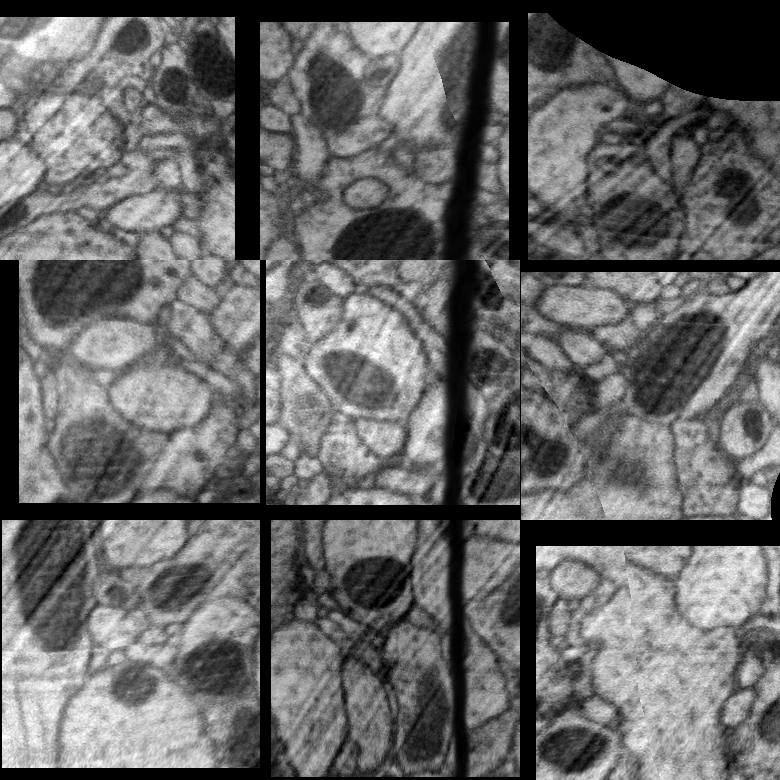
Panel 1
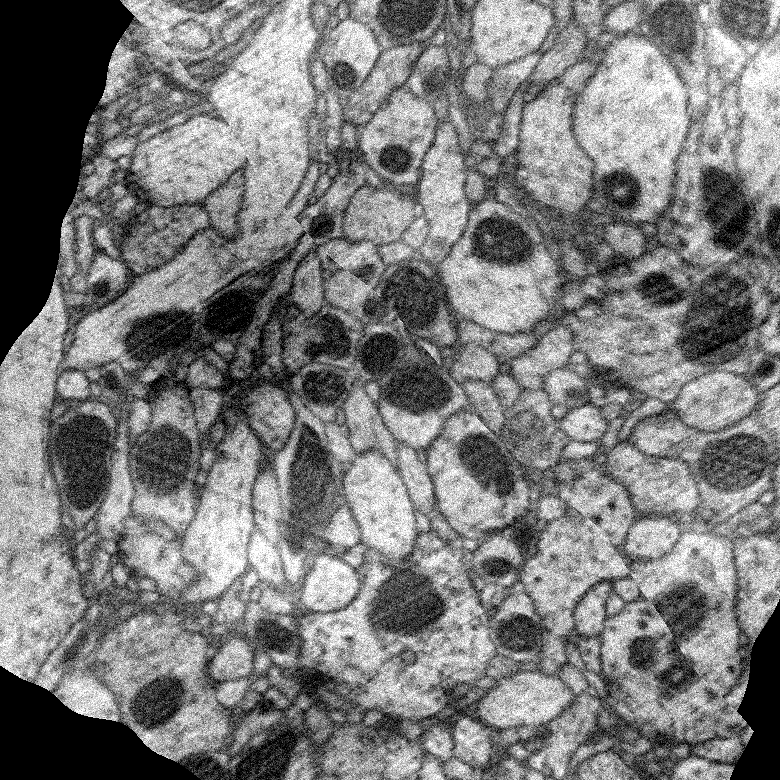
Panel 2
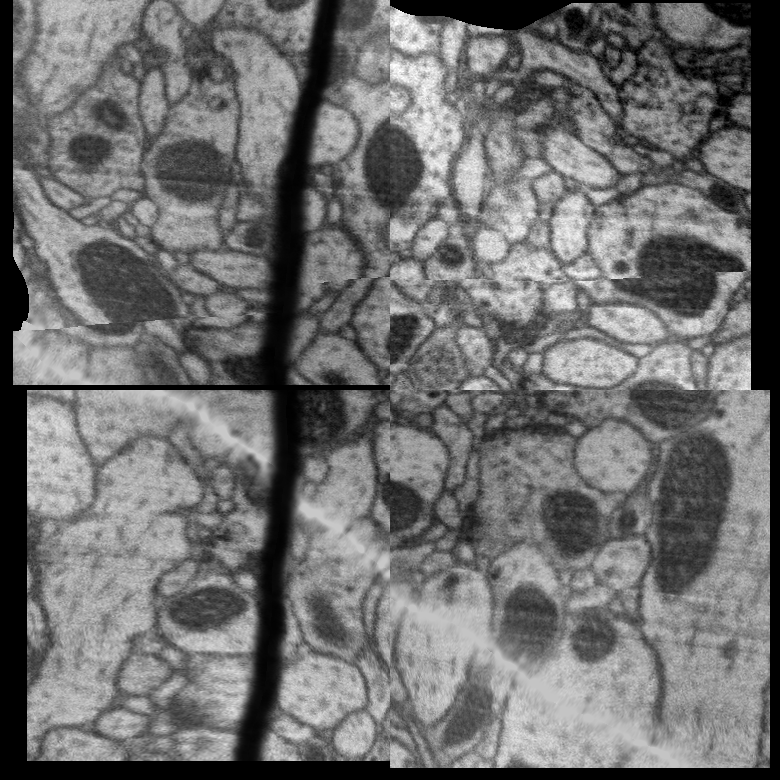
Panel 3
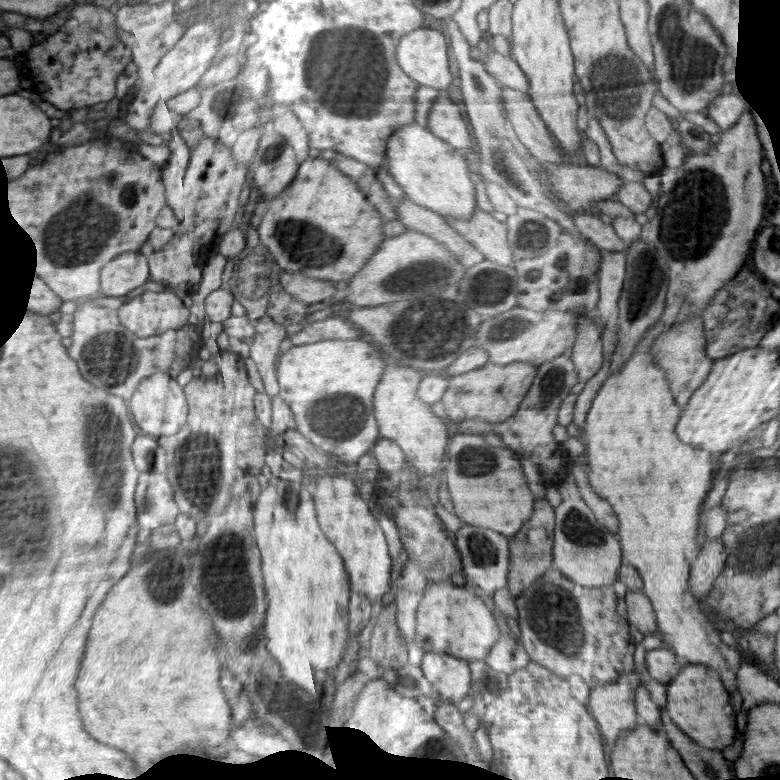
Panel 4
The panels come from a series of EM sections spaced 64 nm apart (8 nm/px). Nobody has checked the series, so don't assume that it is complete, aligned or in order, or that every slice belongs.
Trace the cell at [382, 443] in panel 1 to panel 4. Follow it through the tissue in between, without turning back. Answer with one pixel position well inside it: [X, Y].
[308, 290]

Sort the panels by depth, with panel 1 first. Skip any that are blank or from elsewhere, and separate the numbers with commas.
1, 3, 4, 2

